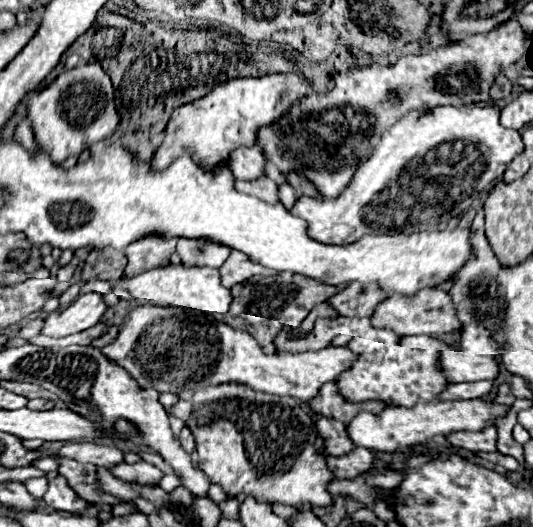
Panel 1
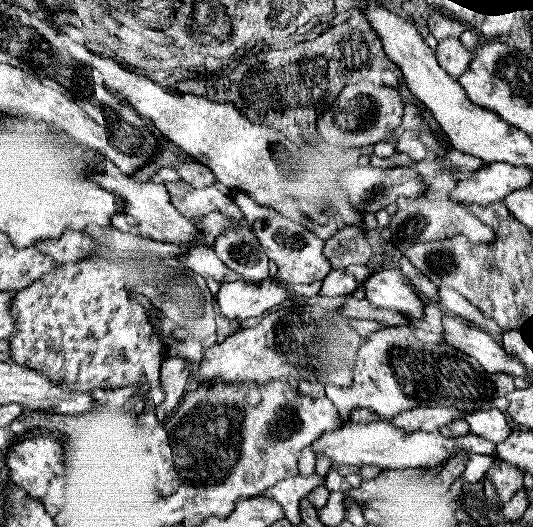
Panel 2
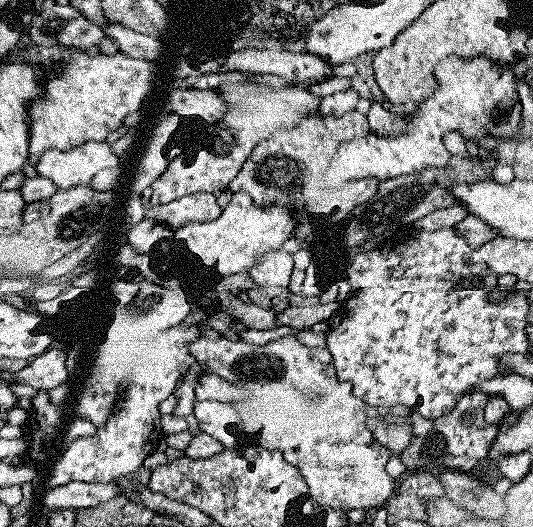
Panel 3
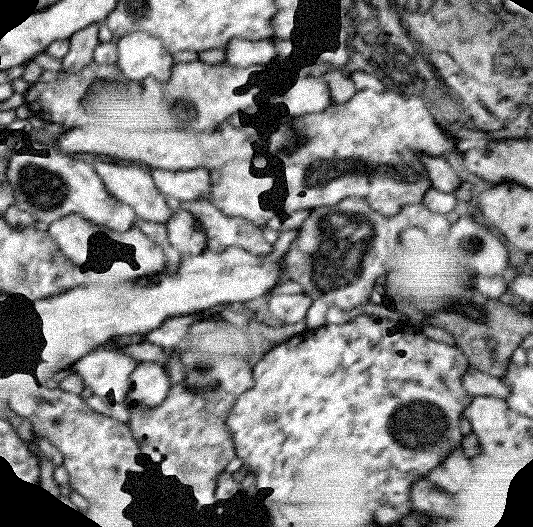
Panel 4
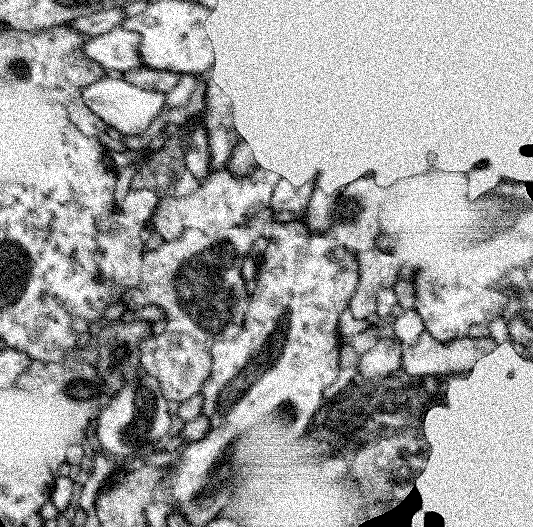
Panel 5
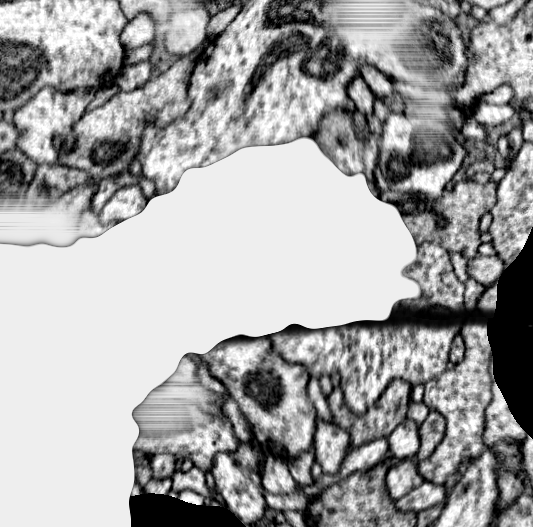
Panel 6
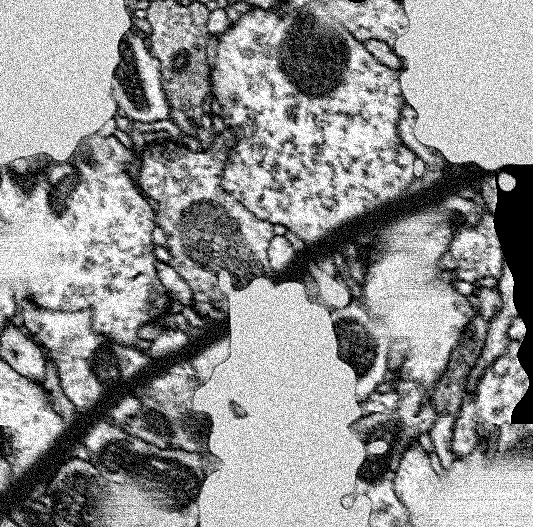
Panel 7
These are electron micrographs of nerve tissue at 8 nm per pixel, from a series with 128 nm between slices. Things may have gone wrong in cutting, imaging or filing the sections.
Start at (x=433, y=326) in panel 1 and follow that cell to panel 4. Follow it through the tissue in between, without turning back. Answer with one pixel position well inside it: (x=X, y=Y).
(x=508, y=437)

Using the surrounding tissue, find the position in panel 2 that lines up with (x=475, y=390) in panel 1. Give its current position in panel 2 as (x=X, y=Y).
(x=8, y=353)

